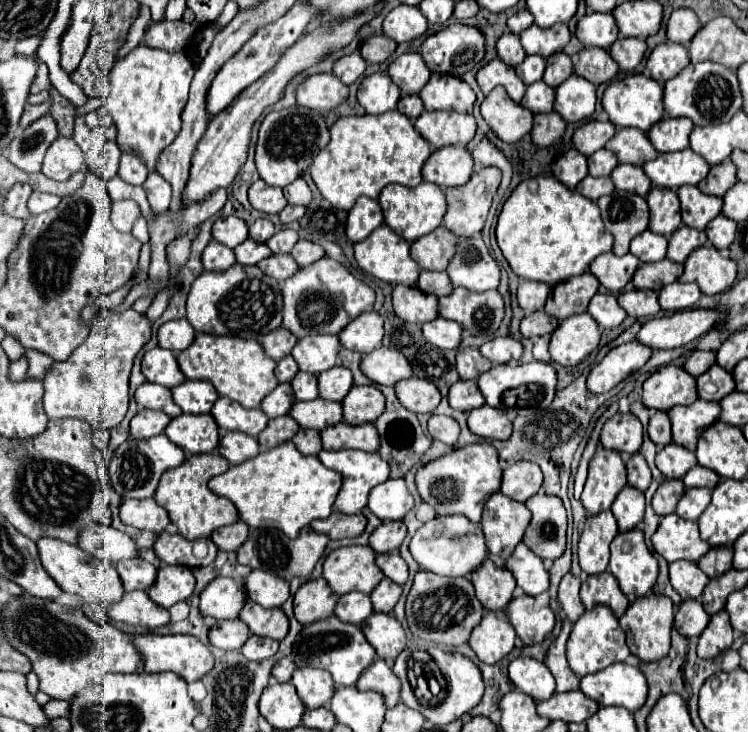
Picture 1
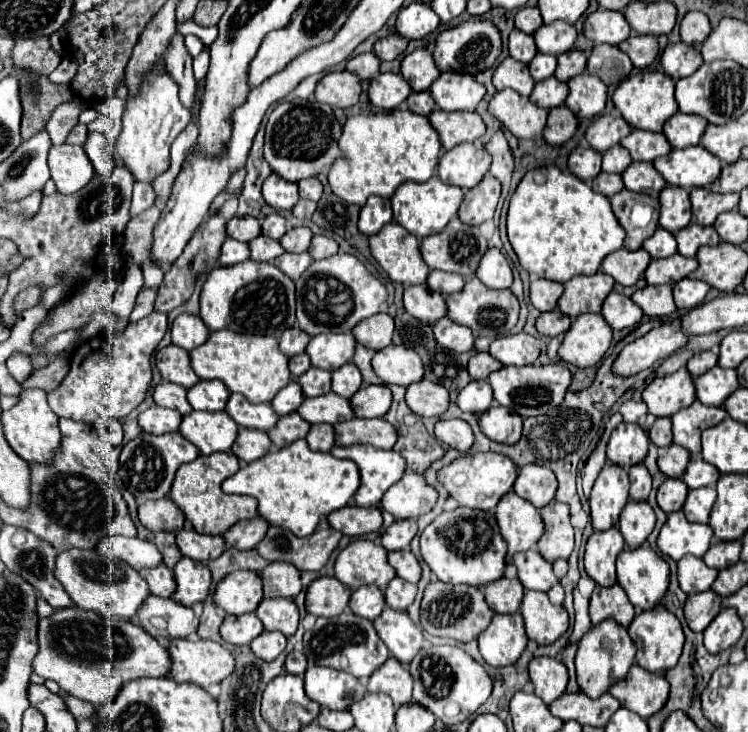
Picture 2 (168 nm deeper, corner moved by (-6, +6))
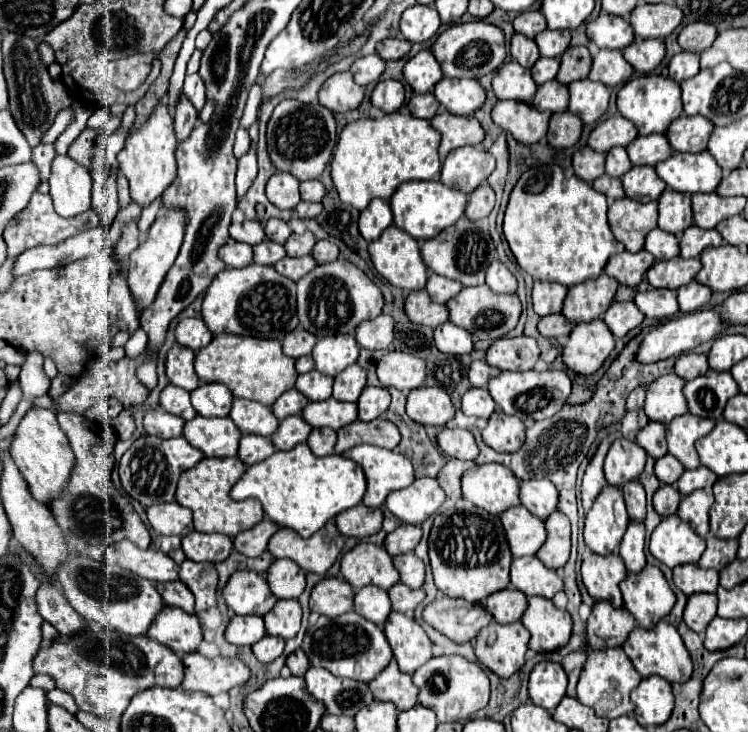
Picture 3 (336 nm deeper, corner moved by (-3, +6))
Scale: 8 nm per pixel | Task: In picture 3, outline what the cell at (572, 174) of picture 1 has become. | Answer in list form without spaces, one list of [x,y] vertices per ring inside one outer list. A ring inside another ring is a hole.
[[[585,146],[573,154],[575,176],[579,176],[581,180],[585,180],[589,184],[605,172],[603,164],[605,164],[605,154],[599,154],[599,152],[591,150],[589,146]]]

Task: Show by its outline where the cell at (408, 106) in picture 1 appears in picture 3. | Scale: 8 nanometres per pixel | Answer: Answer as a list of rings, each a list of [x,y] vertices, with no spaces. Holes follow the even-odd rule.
[[[427,92],[427,94],[415,94],[409,102],[407,102],[407,108],[409,112],[415,116],[415,118],[425,118],[425,120],[431,120],[437,110],[439,110],[439,102],[437,98]]]

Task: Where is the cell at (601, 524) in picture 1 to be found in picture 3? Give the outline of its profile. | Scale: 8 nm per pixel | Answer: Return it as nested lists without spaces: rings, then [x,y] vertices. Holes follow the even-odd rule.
[[[587,550],[583,554],[581,576],[595,600],[609,600],[613,606],[623,604],[619,582],[627,576],[627,568],[619,554],[609,554],[603,558],[601,554],[591,554],[591,550]]]

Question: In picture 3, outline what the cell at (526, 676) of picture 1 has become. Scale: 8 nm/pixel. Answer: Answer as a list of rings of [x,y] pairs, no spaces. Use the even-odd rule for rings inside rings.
[[[541,660],[535,664],[529,676],[529,698],[535,706],[553,710],[565,696],[567,674],[561,664],[551,660]]]

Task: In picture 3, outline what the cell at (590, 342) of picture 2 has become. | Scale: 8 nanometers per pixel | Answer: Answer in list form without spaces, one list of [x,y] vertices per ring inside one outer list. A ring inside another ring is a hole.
[[[603,320],[575,324],[563,346],[563,364],[577,374],[595,374],[615,348],[615,338]]]

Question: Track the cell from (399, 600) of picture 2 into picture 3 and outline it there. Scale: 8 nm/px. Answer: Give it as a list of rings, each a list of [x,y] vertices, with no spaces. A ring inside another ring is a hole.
[[[397,582],[387,592],[389,592],[389,598],[391,598],[393,610],[403,612],[403,614],[411,614],[417,608],[417,604],[425,598],[425,592],[421,588],[413,590],[413,588],[405,586],[403,582]]]

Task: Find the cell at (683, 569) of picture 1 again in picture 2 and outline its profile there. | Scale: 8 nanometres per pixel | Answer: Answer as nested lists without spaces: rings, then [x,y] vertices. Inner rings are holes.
[[[684,556],[682,560],[678,560],[678,582],[688,596],[710,590],[716,576],[718,576],[718,570],[706,566],[702,558]]]

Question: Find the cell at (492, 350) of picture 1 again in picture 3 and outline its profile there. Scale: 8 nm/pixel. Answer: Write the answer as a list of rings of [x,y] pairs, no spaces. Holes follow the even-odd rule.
[[[529,336],[499,338],[487,350],[485,360],[499,370],[531,370],[539,360],[539,348]]]

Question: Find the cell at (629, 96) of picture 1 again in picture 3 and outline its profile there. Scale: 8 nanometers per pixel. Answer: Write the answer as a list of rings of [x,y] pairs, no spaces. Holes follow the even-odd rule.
[[[645,74],[645,76],[635,76],[627,84],[621,86],[617,92],[617,108],[619,112],[631,120],[641,136],[653,134],[653,132],[665,132],[667,126],[681,116],[681,92],[679,84],[671,78],[659,76],[659,74]]]

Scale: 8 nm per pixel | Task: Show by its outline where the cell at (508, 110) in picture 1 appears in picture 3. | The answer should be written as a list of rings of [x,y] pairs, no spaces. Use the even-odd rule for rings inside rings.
[[[499,100],[493,106],[493,122],[511,132],[517,142],[535,144],[547,134],[549,112],[539,112],[531,104],[517,100]]]

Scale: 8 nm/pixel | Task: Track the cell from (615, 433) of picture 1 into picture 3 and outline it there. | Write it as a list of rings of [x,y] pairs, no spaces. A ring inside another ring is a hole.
[[[627,438],[613,440],[605,458],[605,478],[613,486],[623,486],[629,480],[639,478],[645,468],[647,452]]]

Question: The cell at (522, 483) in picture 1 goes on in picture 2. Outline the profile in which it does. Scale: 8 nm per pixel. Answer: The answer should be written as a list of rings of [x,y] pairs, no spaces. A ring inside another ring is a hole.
[[[524,466],[514,484],[514,492],[532,502],[536,508],[550,504],[554,500],[556,488],[558,482],[554,478],[554,472],[546,470],[546,466]]]

